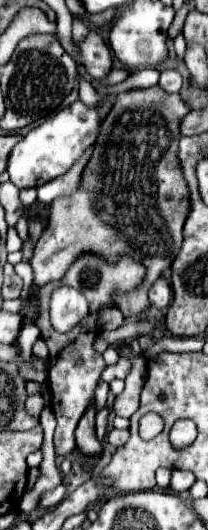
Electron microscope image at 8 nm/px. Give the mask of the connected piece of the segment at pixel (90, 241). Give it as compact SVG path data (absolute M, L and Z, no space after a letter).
M162 87L132 89L118 95L112 111L102 121L100 135L84 171L80 189L72 197L54 201L50 209L48 225L38 239L34 257L30 261L34 269L34 285L62 279L70 263L84 251L98 253L108 261L116 261L118 255L130 255L146 267L146 279L138 289L116 297L116 307L124 313L124 317L138 315L148 307L148 289L158 277L164 275L178 255L182 247L182 229L190 213L190 189L182 167L178 165L178 141L182 137L180 123L186 113L190 113L190 109L184 105L180 95L166 93Z

